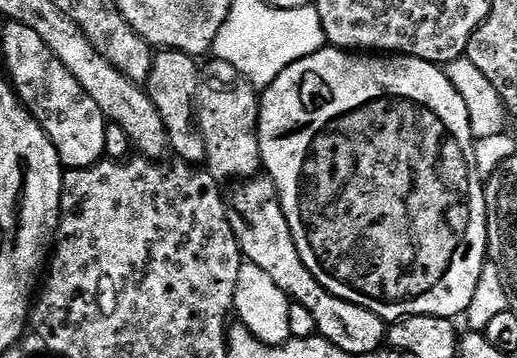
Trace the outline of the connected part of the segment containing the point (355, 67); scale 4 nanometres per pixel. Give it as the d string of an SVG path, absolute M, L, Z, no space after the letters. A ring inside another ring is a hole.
M325 45L317 53L289 65L262 92L258 137L262 170L279 191L279 204L289 221L297 253L301 253L301 261L305 261L309 273L317 277L329 294L361 305L361 309L377 313L384 321L406 319L408 315L432 315L455 321L458 315L460 318L461 313L467 312L473 293L477 293L477 281L481 281L481 269L489 262L489 208L485 201L485 181L477 173L477 161L473 161L475 139L470 131L469 112L440 64L412 55L384 57L379 53L352 53ZM339 162L343 162L343 171L335 171L335 163Z

